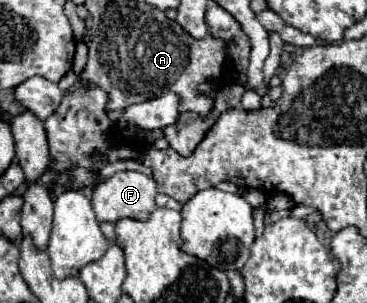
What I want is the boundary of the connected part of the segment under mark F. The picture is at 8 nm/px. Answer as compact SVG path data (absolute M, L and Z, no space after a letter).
M120 171L120 173L114 173L110 179L96 185L94 195L92 195L92 207L94 207L98 221L116 223L126 217L146 221L150 213L156 209L156 203L154 203L156 195L158 191L156 191L156 183L152 181L152 177L138 173L138 171Z

